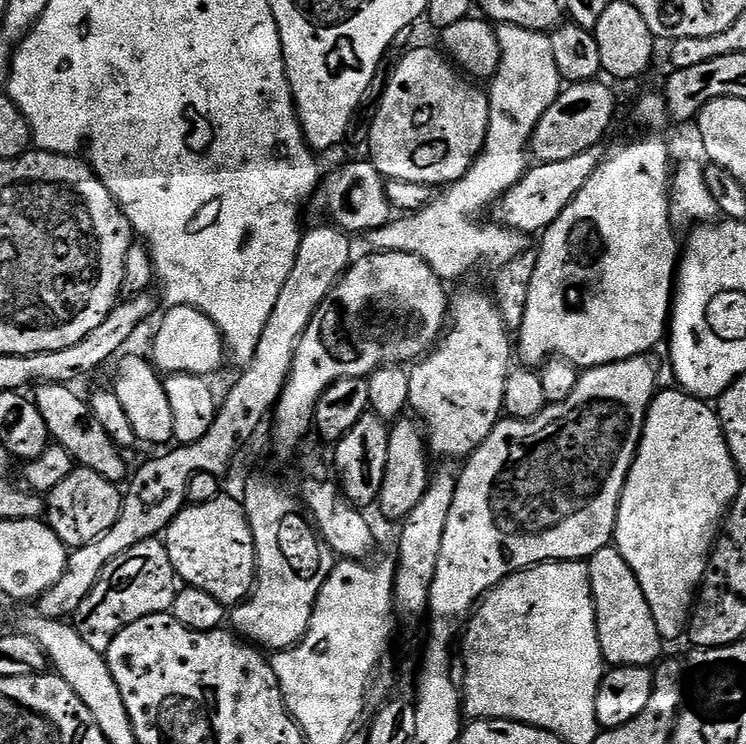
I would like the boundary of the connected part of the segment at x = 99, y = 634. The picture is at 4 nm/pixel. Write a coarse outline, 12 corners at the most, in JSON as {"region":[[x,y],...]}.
{"region":[[163,539],[104,567],[74,626],[107,653],[126,626],[171,612],[178,577]]}

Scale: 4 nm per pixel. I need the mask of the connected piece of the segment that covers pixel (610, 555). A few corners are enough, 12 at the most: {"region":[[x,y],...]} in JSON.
{"region":[[614,546],[586,563],[605,665],[655,665],[666,641]]}

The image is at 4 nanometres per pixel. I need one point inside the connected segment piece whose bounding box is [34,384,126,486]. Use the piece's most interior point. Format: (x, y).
(69, 418)

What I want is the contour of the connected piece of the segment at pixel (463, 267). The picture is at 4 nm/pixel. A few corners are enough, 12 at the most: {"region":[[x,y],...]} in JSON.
{"region":[[499,25],[484,149],[417,212],[366,236],[446,282],[525,233],[482,222],[528,171],[562,91],[545,33]]}

